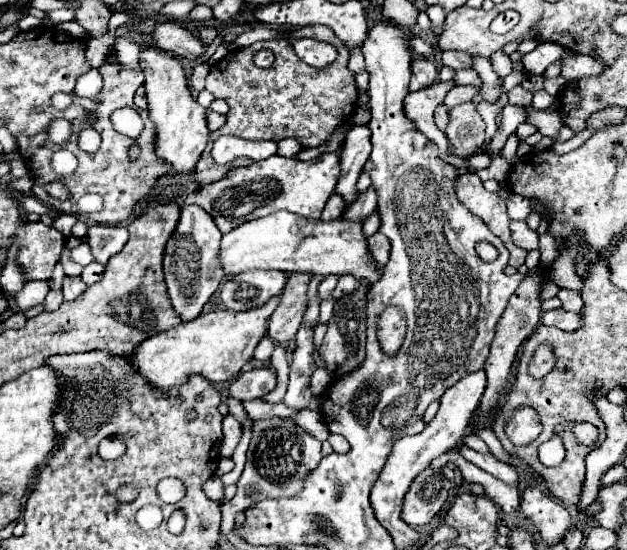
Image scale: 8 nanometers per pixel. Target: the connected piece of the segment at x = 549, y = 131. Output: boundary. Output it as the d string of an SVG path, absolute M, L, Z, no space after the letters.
M552 105L546 111L538 111L534 107L528 107L526 109L526 123L536 125L538 131L546 137L556 137L558 129L562 127L562 119L558 117L558 107L556 105Z

